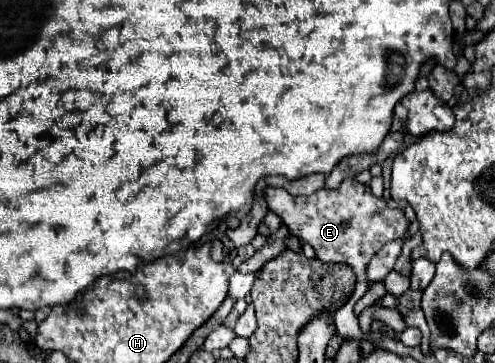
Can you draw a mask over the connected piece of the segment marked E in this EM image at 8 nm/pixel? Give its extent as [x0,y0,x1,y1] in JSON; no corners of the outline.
[265,179,409,339]

